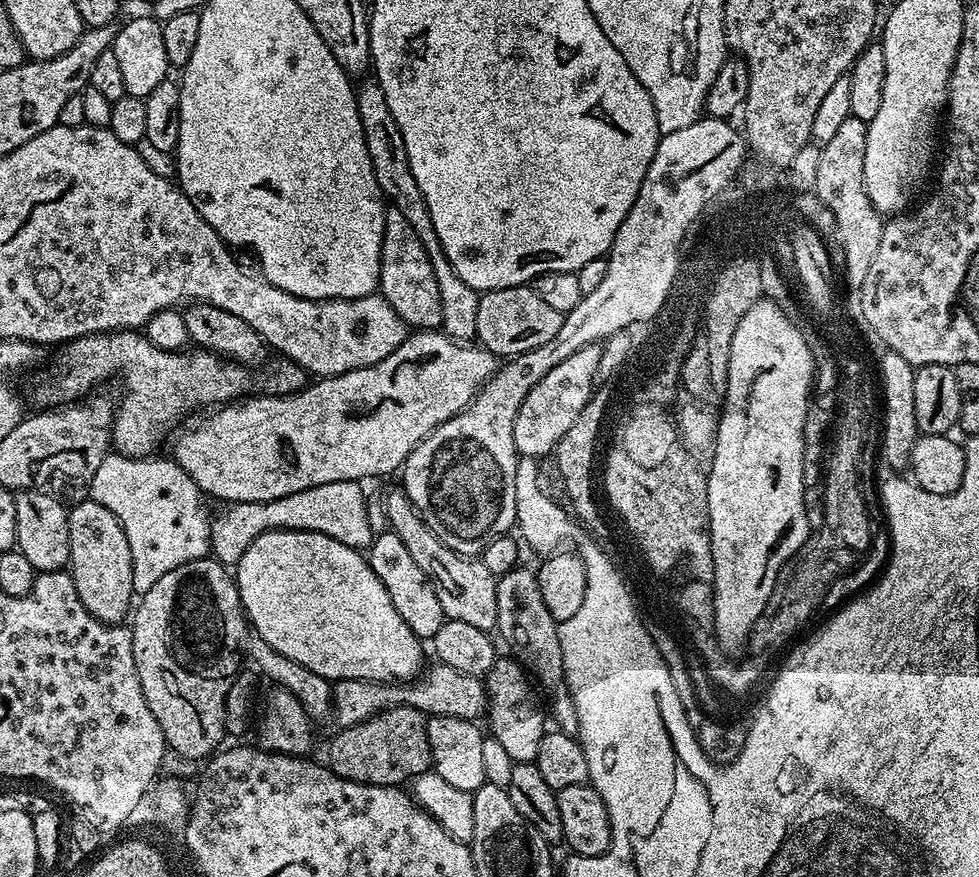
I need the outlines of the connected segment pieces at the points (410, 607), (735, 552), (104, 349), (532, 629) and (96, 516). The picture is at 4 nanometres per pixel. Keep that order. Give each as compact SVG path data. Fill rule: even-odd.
M385 530L373 539L371 548L367 549L366 559L374 574L378 574L378 582L386 586L386 594L390 594L394 610L402 614L402 622L406 622L406 626L410 626L410 630L421 641L431 641L432 636L438 634L438 626L444 624L444 612L431 578L414 562L405 542L393 530Z
M772 298L755 300L742 314L742 322L738 322L738 330L734 330L734 338L730 342L730 366L728 367L728 385L722 401L722 409L719 413L717 426L717 444L715 453L711 457L710 467L707 469L709 492L709 538L711 540L713 554L713 580L711 582L713 592L713 629L716 640L728 654L733 654L749 643L749 636L753 629L757 627L762 617L769 611L772 591L776 588L778 570L782 570L784 563L791 558L794 553L808 540L810 529L808 527L807 507L804 505L803 484L803 454L804 454L804 427L810 401L814 396L814 373L816 371L816 361L812 358L812 351L808 345L807 335L792 325L792 316L783 313L779 303Z
M136 330L90 334L77 340L68 341L59 349L59 352L60 357L57 358L52 373L36 388L37 402L40 403L40 406L60 406L65 402L79 401L95 389L92 388L95 384L100 384L103 380L108 380L111 376L124 372L124 401L115 409L110 429L111 447L124 456L151 457L153 454L159 453L161 451L159 450L160 443L163 442L164 436L171 437L177 431L181 421L189 414L200 409L208 410L213 406L223 406L229 402L235 402L247 397L253 391L253 369L251 367L238 364L234 360L227 360L224 356L217 356L216 353L207 350L181 350L178 352L162 350L151 344L147 336Z
M517 566L508 571L506 575L497 579L497 633L499 639L506 642L507 650L529 673L535 672L539 680L546 686L560 686L564 679L564 667L562 666L562 648L558 642L558 622L553 618L545 603L542 602L541 588L538 586L536 572L525 566Z
M87 499L73 503L68 508L68 525L68 563L74 586L78 590L78 598L82 598L82 606L86 606L86 610L90 610L90 614L94 614L94 618L98 618L103 624L121 623L134 604L134 581L130 547L120 521L110 510L92 499Z

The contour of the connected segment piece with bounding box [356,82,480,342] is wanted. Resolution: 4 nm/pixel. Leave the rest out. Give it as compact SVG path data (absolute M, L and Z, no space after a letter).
M375 82L359 85L356 88L356 105L362 118L366 150L370 154L370 162L374 166L374 178L378 178L380 191L384 193L387 203L401 212L406 217L406 222L410 222L410 226L414 226L414 234L418 234L422 246L426 246L434 278L438 278L438 294L442 294L440 328L451 340L475 341L480 296L476 289L466 286L466 282L458 278L454 266L450 266L442 250L442 242L438 242L438 234L434 234L434 222L430 222L430 210L426 210L426 198L422 198L422 190L418 190L418 181L414 179L414 170L410 170L406 142L402 142L402 130L398 130L398 122L394 122L390 106L386 106L386 94L382 94L379 84Z

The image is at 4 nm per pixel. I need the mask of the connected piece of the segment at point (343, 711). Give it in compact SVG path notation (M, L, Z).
M436 662L425 667L415 680L380 684L377 680L337 680L332 690L332 708L336 712L337 729L349 728L387 708L417 708L428 716L453 716L463 720L483 717L488 703L485 681L467 676L450 666Z

